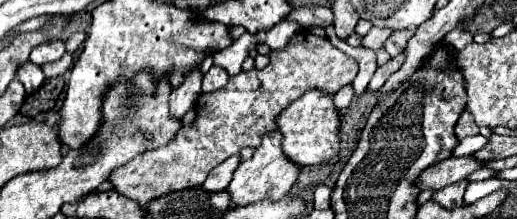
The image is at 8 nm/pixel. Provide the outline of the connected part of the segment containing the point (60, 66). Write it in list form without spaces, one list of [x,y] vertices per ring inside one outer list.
[[[65,53],[62,58],[53,63],[46,63],[41,68],[45,77],[50,79],[57,76],[62,76],[74,63],[73,55]]]

